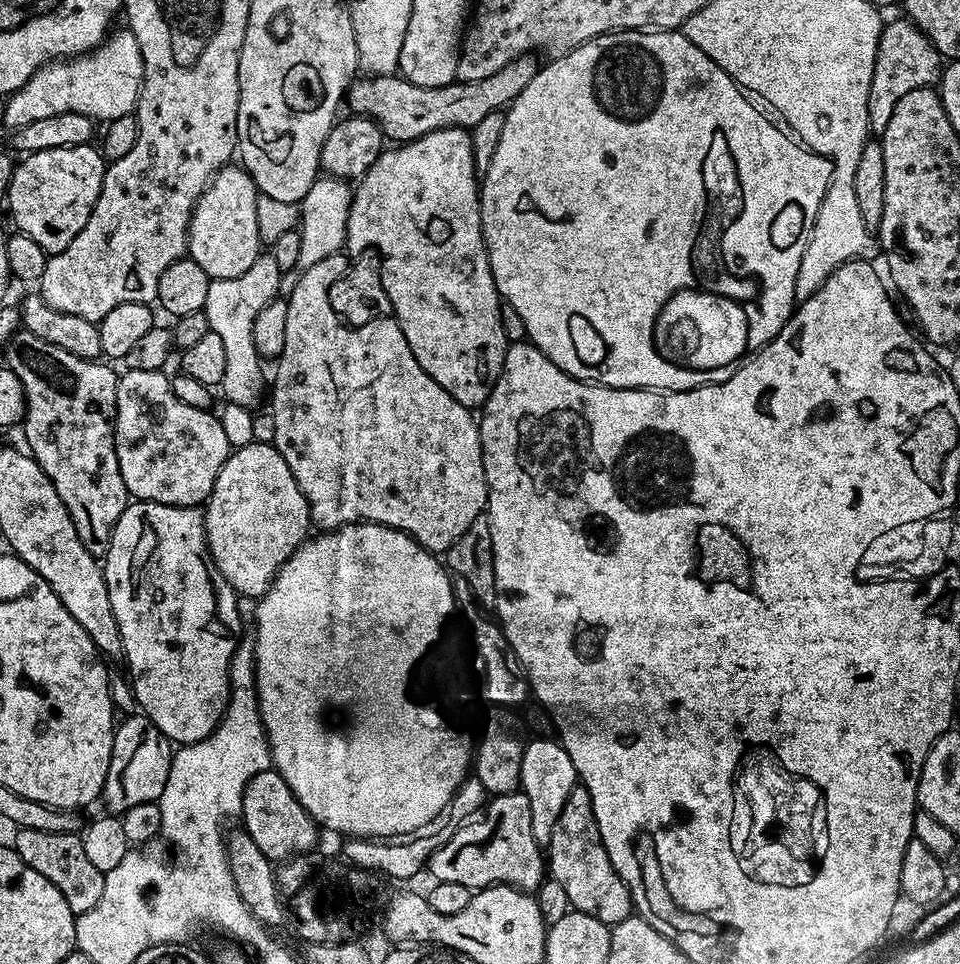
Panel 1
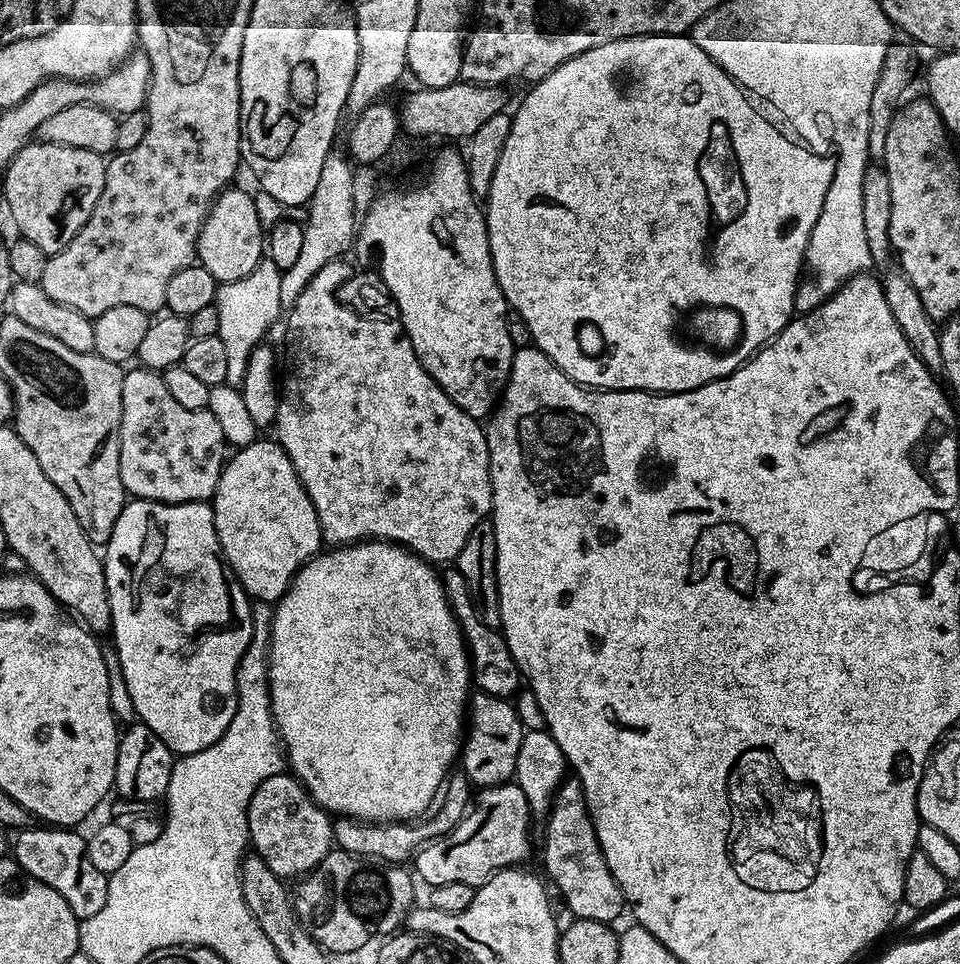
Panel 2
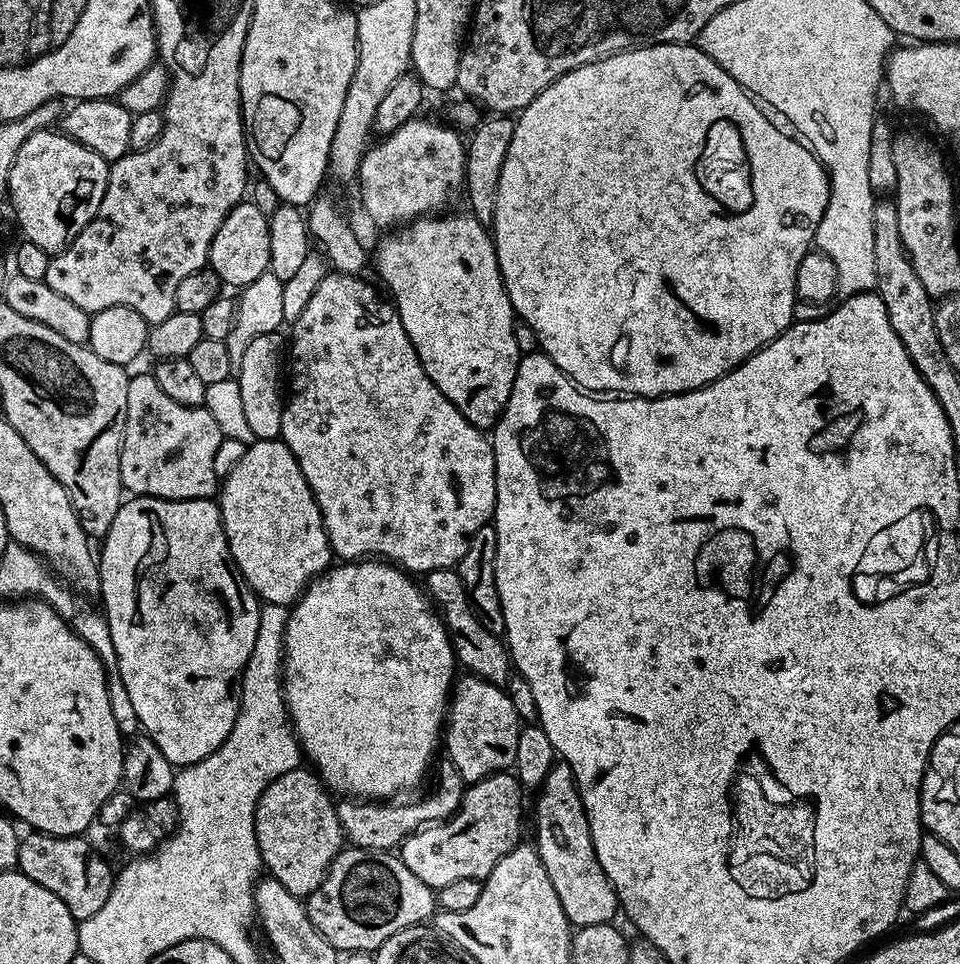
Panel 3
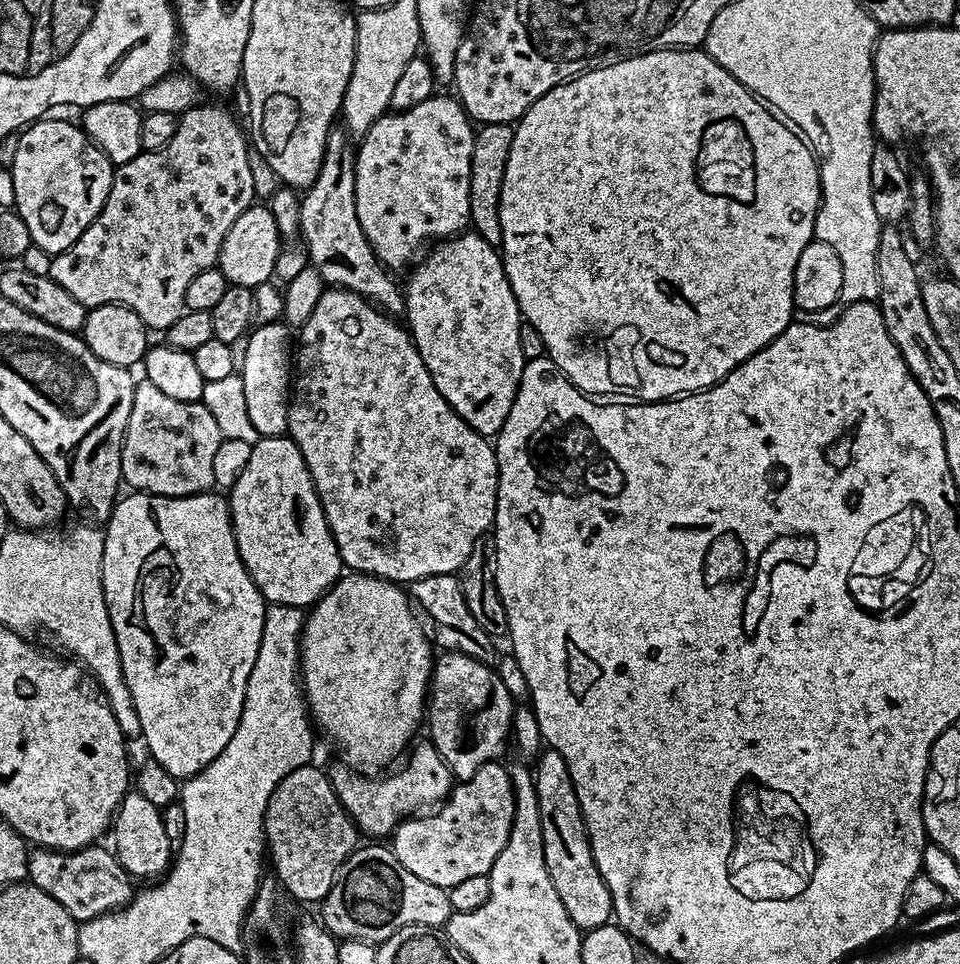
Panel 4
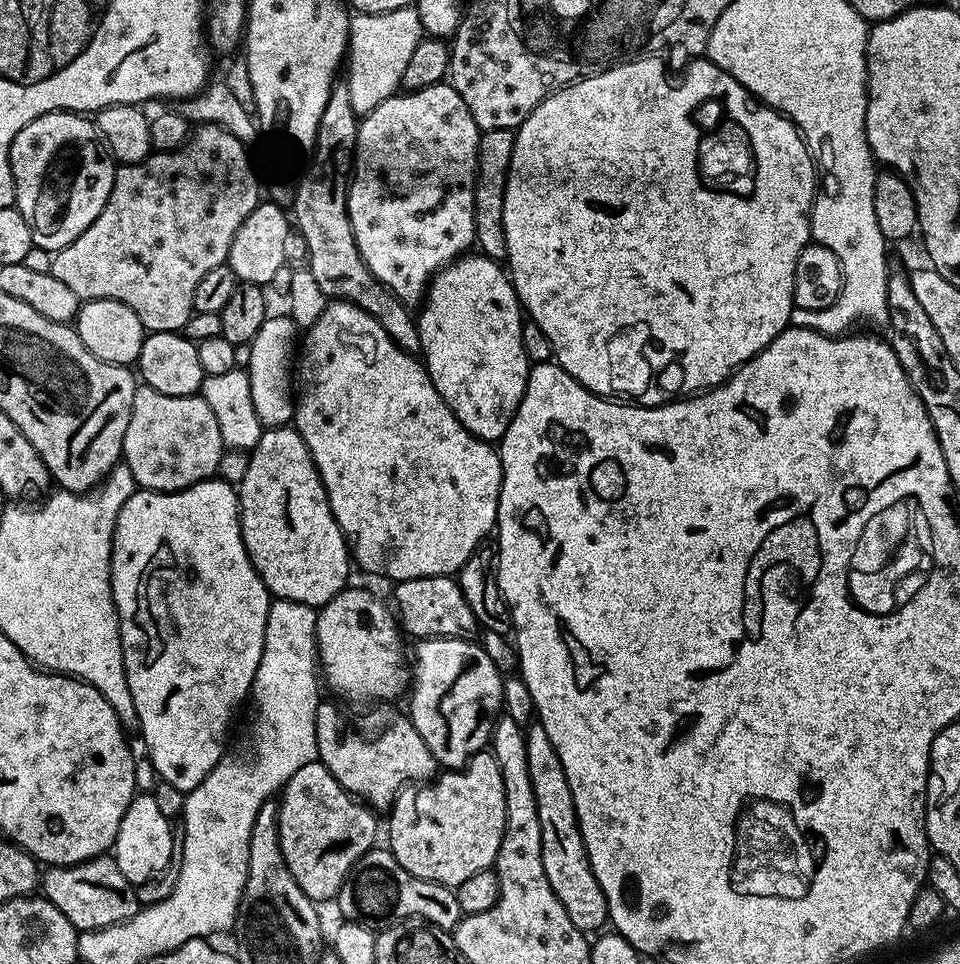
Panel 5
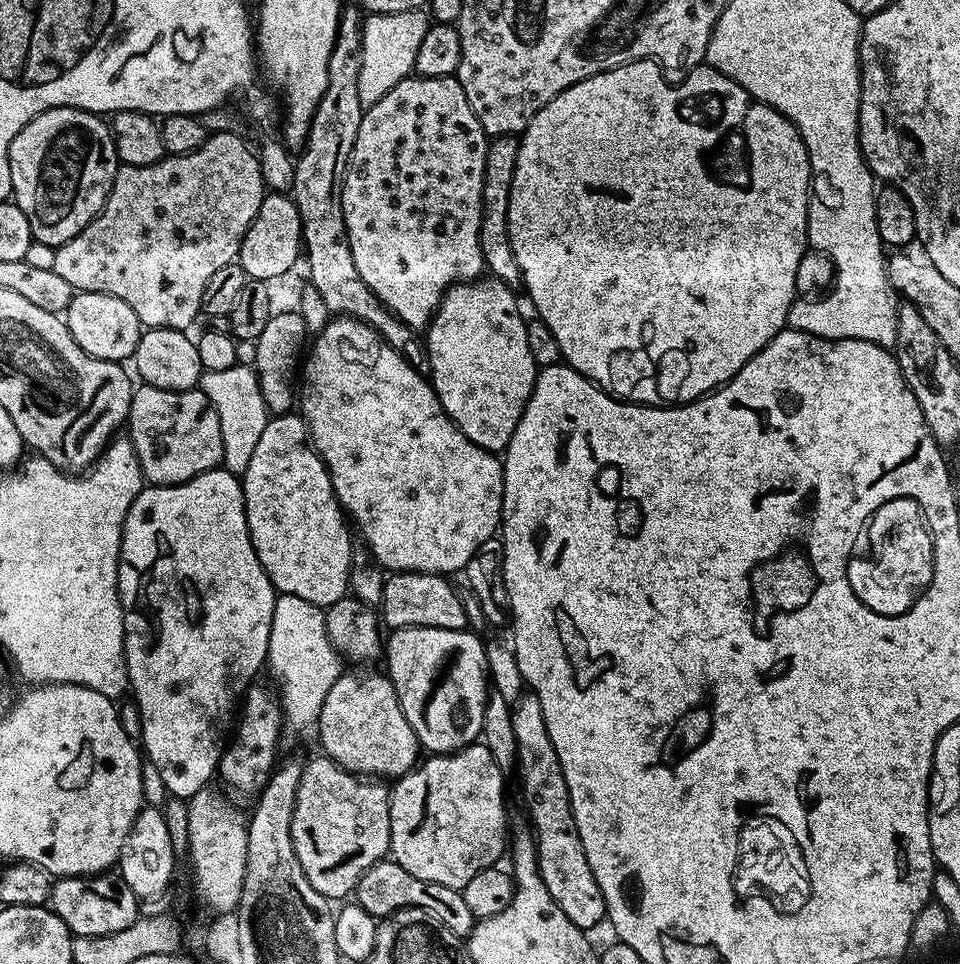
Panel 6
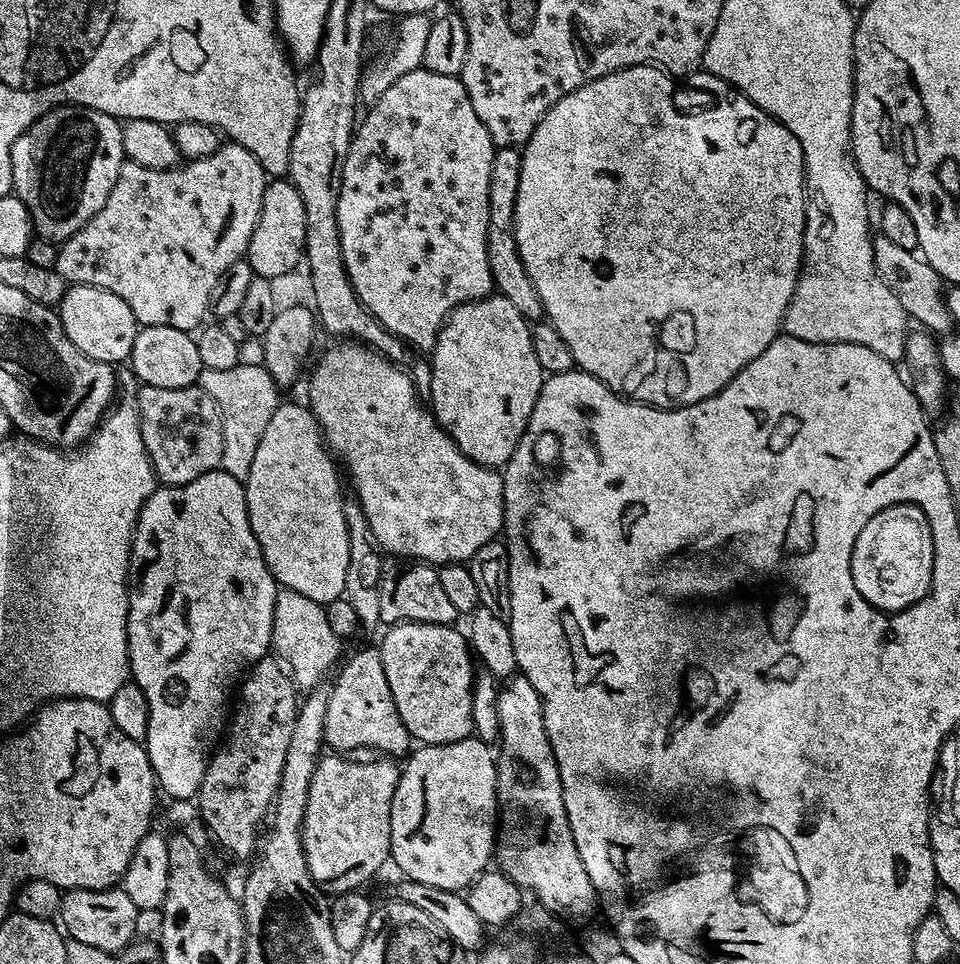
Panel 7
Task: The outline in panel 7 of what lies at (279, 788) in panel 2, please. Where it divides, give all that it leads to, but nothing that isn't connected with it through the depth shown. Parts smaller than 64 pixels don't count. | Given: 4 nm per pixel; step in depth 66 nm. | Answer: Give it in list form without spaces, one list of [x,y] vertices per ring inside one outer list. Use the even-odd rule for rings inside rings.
[[[324,754],[321,755],[320,761],[316,763],[316,769],[314,770],[314,778],[310,778],[310,798],[306,798],[306,814],[304,815],[304,821],[302,822],[302,846],[304,847],[304,853],[306,854],[306,864],[310,870],[310,874],[314,878],[314,882],[319,884],[321,888],[324,889],[325,893],[328,894],[339,894],[341,892],[354,892],[365,887],[364,883],[379,870],[380,867],[385,863],[386,865],[390,860],[390,853],[392,847],[390,846],[390,806],[394,802],[394,790],[398,786],[398,778],[400,777],[401,765],[397,763],[395,759],[392,758],[376,758],[380,760],[352,760],[356,758],[349,758],[344,754]]]

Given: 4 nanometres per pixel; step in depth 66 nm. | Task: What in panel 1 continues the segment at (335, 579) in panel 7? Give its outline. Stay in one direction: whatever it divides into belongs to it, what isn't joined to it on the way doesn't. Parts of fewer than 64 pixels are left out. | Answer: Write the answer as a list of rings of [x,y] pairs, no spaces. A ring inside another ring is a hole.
[[[253,442],[242,445],[229,455],[214,482],[214,490],[208,495],[203,509],[204,529],[208,539],[208,549],[226,582],[236,593],[244,598],[259,598],[274,582],[278,570],[309,539],[312,516],[308,512],[308,503],[286,466],[286,458],[278,454],[271,443]]]

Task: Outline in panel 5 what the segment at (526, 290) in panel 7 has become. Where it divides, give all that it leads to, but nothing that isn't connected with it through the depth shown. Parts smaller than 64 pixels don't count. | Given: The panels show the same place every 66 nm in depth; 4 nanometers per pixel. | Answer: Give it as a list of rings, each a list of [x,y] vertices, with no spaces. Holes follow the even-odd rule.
[[[499,128],[480,133],[478,166],[474,186],[474,234],[479,255],[504,262],[508,259],[506,230],[502,222],[502,206],[506,206],[506,178],[510,174],[510,158],[514,158],[516,134],[513,129]]]

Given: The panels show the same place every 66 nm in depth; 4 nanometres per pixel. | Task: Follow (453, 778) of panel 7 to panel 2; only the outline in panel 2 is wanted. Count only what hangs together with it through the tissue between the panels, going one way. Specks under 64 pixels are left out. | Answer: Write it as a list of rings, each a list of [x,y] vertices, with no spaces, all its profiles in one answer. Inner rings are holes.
[[[515,782],[483,789],[475,797],[470,811],[461,816],[453,828],[416,853],[415,875],[419,879],[421,876],[428,886],[442,882],[466,882],[473,886],[484,884],[493,872],[525,863],[523,860],[528,856],[528,824],[530,813],[526,794],[522,794]]]

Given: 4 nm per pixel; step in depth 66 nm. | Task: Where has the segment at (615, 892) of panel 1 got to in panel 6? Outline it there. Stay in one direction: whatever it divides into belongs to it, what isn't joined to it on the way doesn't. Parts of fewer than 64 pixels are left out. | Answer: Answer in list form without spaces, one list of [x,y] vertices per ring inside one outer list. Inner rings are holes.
[[[531,694],[521,696],[512,709],[512,722],[516,743],[515,771],[520,772],[520,792],[524,795],[524,804],[528,807],[527,819],[536,837],[542,882],[546,882],[550,898],[562,906],[562,914],[566,914],[574,926],[583,929],[594,926],[606,916],[606,902],[578,838],[578,826],[574,822],[566,778],[562,774],[558,754],[554,754],[554,742],[550,742],[550,734],[546,734],[542,702],[538,702],[538,698]]]

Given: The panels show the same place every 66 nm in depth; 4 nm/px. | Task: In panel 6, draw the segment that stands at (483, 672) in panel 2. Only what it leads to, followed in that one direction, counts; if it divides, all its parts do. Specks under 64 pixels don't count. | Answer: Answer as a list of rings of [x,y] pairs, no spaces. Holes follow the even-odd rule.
[[[394,572],[384,581],[384,593],[378,605],[379,615],[389,624],[389,629],[441,628],[442,630],[464,630],[469,627],[468,612],[460,596],[447,584],[443,575],[435,572]]]

